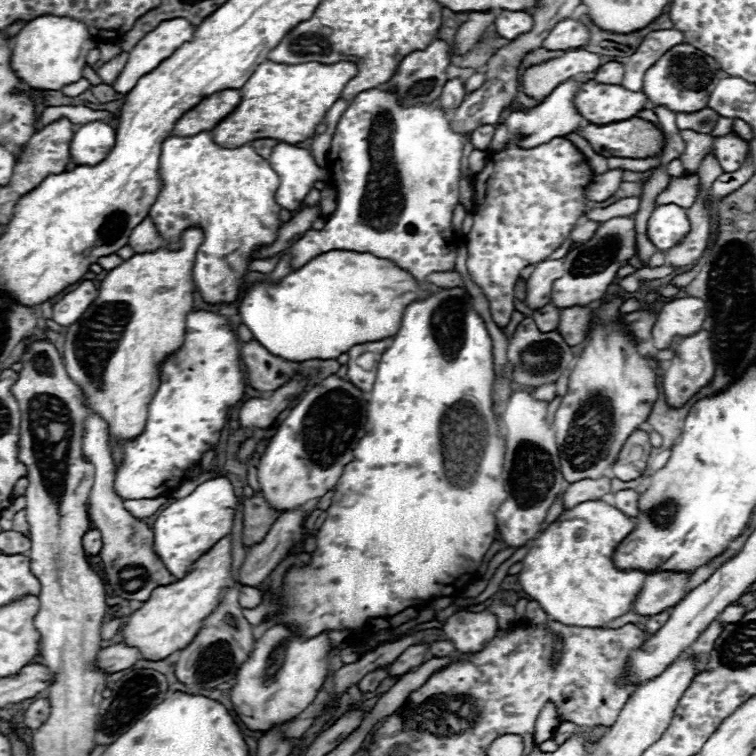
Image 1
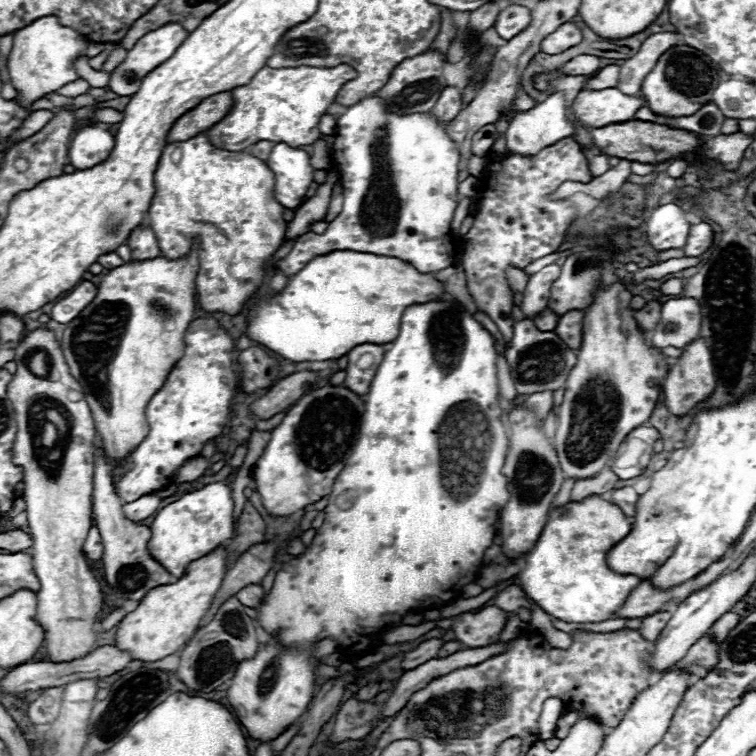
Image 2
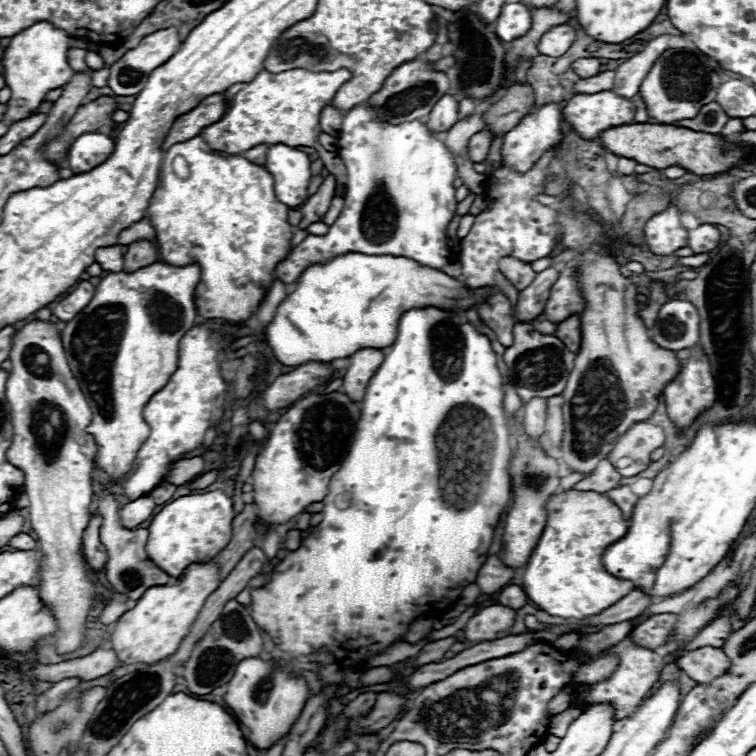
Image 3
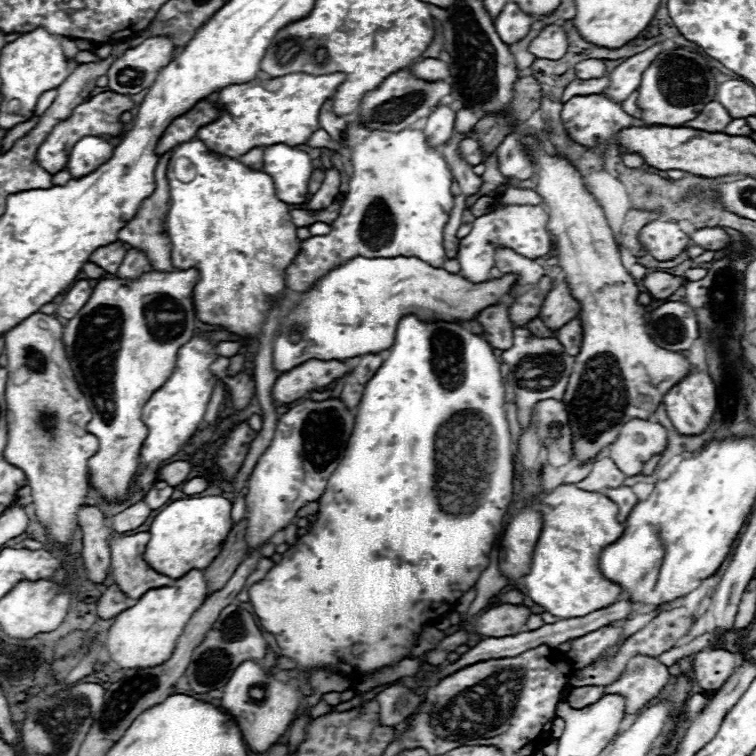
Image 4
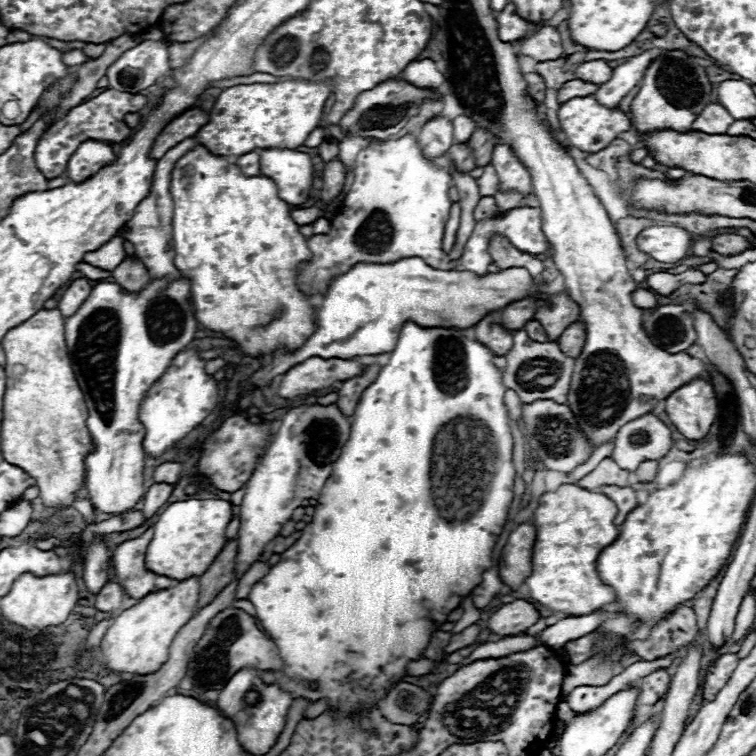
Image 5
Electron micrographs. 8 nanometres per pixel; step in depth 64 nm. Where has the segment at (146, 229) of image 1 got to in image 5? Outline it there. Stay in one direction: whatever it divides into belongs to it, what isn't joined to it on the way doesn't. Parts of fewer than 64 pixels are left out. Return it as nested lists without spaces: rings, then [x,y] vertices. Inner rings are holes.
[[[126,258],[116,270],[112,270],[112,278],[116,284],[120,284],[120,288],[132,294],[140,292],[148,284],[148,272],[142,262],[130,258]]]

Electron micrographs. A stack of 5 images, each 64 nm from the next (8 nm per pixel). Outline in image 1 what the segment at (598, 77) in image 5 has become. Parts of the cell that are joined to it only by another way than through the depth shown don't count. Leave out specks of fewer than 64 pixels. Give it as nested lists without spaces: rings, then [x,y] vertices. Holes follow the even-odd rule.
[[[574,50],[568,52],[564,58],[528,68],[524,72],[522,84],[528,96],[532,96],[534,100],[542,100],[564,80],[582,72],[596,72],[596,68],[600,68],[600,58],[596,54],[586,50]]]

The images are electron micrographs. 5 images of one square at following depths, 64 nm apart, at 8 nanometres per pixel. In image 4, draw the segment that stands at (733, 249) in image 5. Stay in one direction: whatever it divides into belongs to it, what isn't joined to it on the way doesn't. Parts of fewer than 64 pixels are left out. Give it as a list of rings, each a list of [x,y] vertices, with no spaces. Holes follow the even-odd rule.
[[[702,228],[692,234],[694,244],[706,250],[724,250],[732,244],[732,238],[722,228]]]

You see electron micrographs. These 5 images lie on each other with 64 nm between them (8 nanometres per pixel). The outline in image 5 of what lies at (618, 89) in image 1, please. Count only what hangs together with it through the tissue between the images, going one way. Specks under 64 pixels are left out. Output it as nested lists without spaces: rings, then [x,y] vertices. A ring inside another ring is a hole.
[[[578,96],[578,98],[572,98],[564,104],[560,104],[558,120],[560,120],[564,142],[568,146],[574,146],[588,154],[594,154],[594,152],[606,148],[612,140],[618,138],[618,134],[632,128],[632,120],[626,114],[622,114],[620,110],[608,110],[608,108],[600,106],[594,100],[594,96]]]

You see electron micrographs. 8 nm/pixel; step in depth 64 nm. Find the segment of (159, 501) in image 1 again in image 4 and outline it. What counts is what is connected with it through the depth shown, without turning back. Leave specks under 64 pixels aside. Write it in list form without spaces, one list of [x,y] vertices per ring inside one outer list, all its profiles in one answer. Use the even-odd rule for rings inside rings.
[[[142,500],[138,504],[132,504],[124,512],[112,516],[110,518],[110,528],[114,532],[130,532],[130,530],[136,530],[138,526],[142,526],[148,516],[150,516],[150,510],[148,510],[148,506]]]

